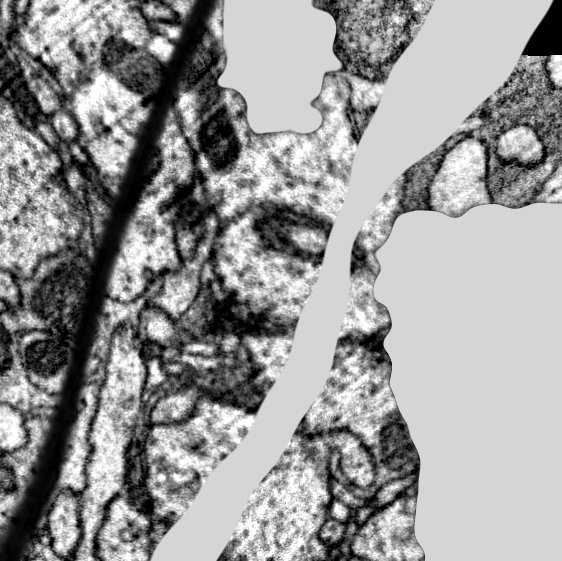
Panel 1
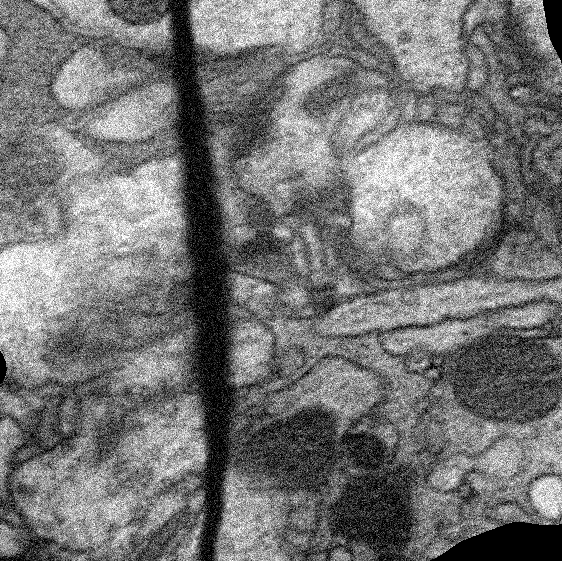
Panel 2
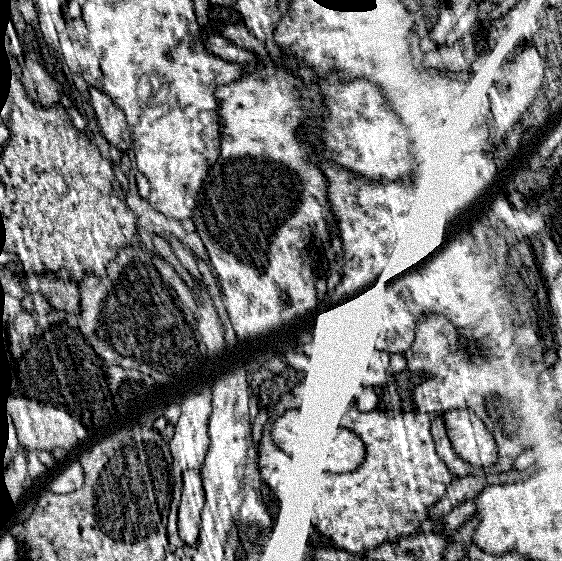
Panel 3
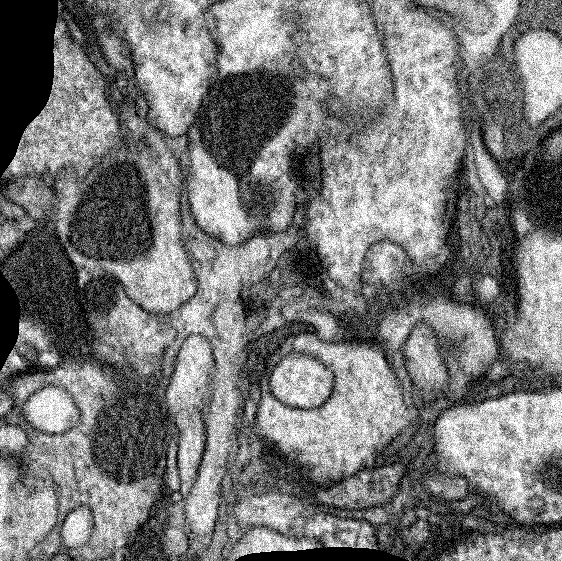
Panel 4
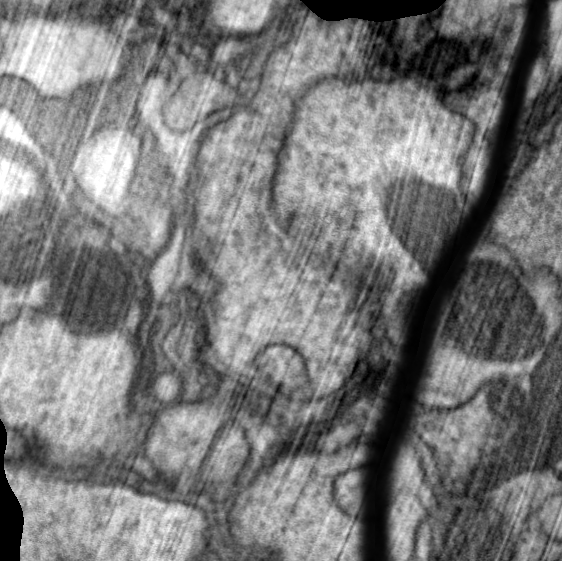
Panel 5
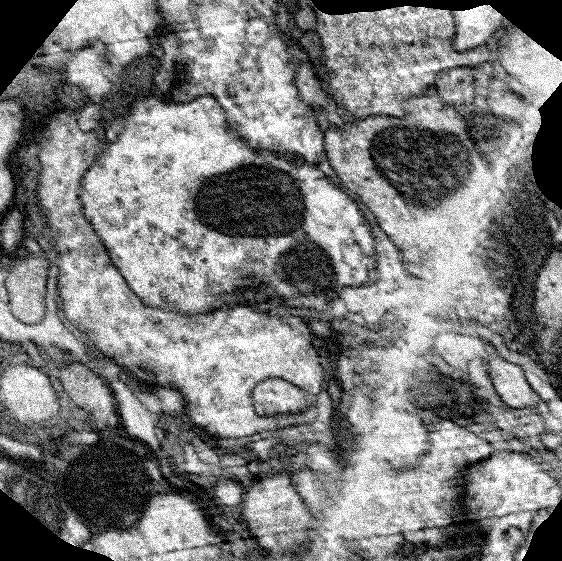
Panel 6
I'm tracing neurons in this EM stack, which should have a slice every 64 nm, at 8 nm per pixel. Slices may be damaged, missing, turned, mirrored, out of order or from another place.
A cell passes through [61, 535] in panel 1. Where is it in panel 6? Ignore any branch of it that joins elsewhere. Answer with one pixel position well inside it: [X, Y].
[509, 381]

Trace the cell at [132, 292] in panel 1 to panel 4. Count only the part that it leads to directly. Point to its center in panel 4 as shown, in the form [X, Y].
[284, 43]

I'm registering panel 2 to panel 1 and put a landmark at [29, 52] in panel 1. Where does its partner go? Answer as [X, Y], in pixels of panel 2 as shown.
[128, 534]

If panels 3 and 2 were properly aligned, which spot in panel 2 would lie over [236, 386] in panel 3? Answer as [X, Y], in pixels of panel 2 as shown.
[378, 305]

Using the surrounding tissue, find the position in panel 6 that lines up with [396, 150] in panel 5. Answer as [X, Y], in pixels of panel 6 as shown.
[177, 174]

